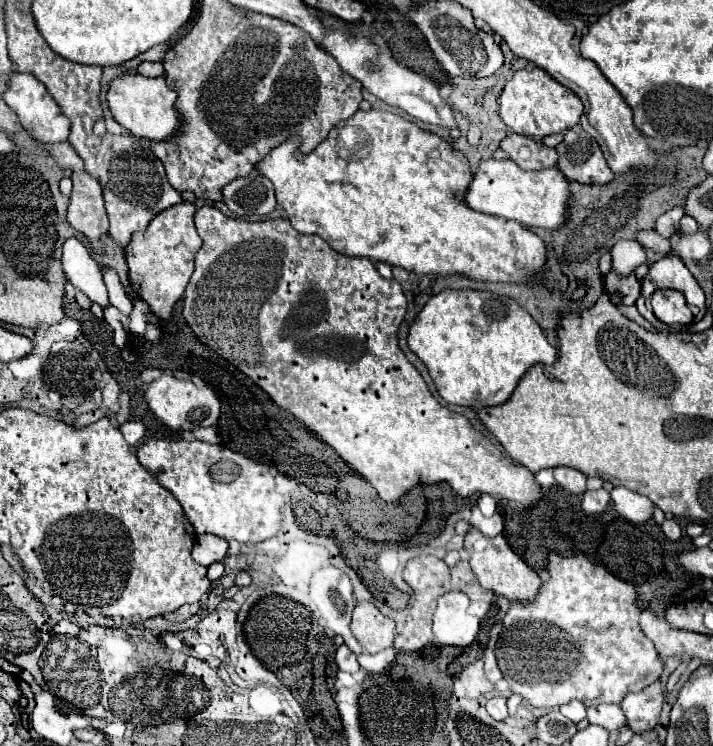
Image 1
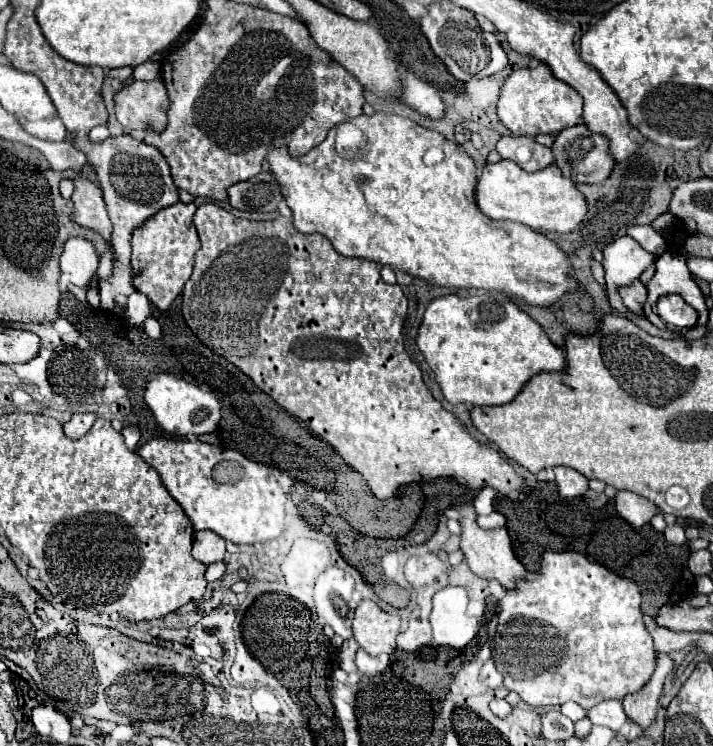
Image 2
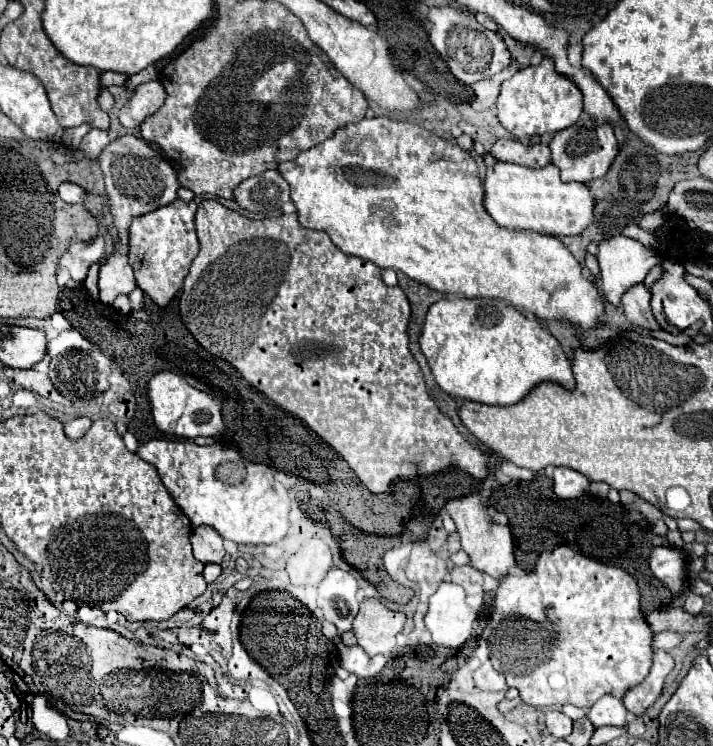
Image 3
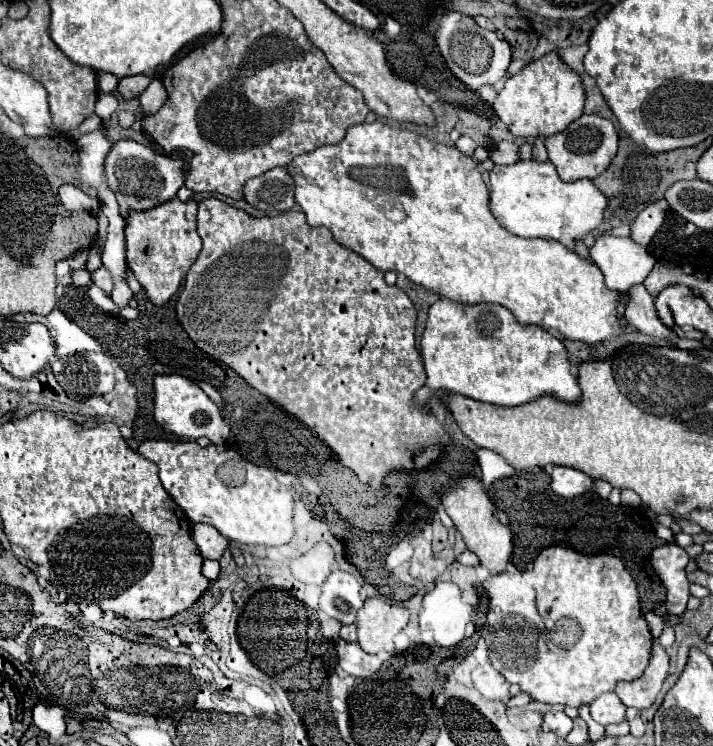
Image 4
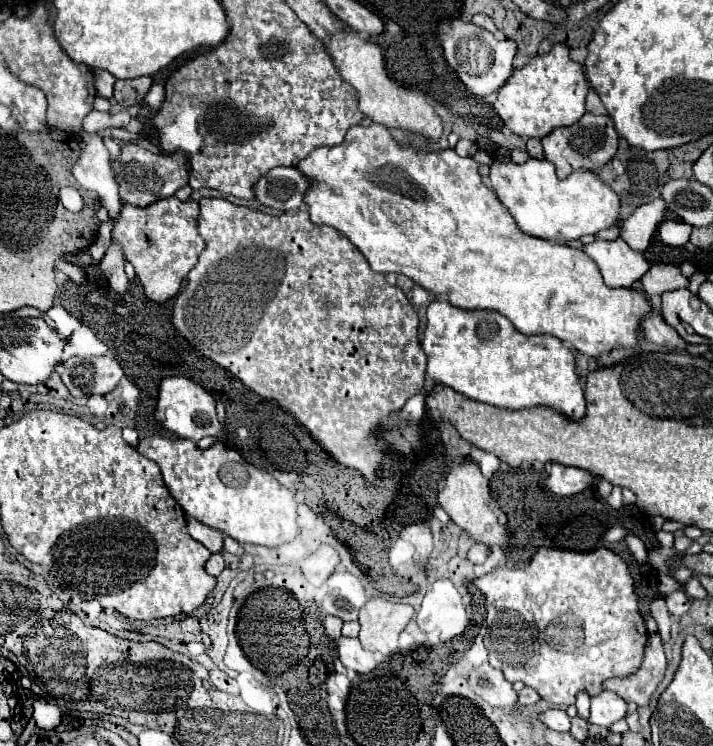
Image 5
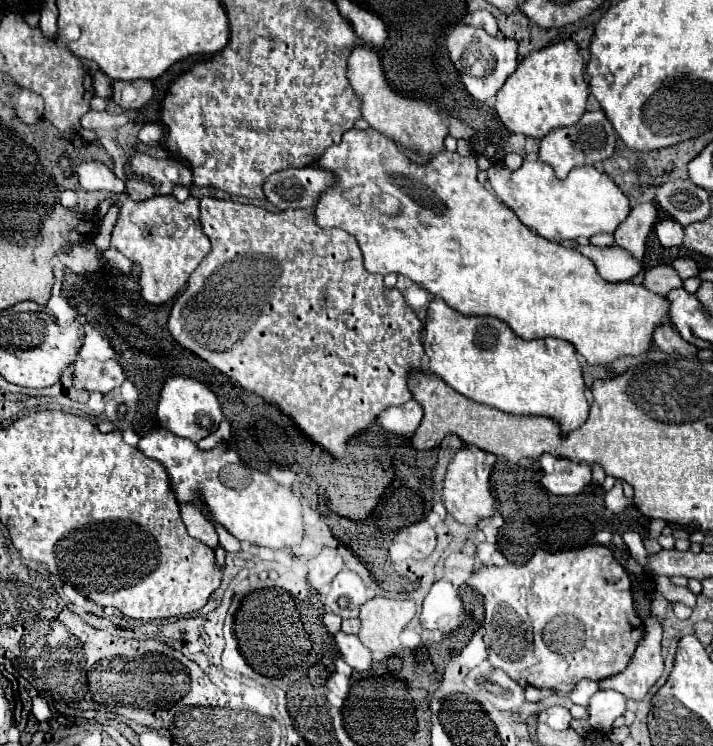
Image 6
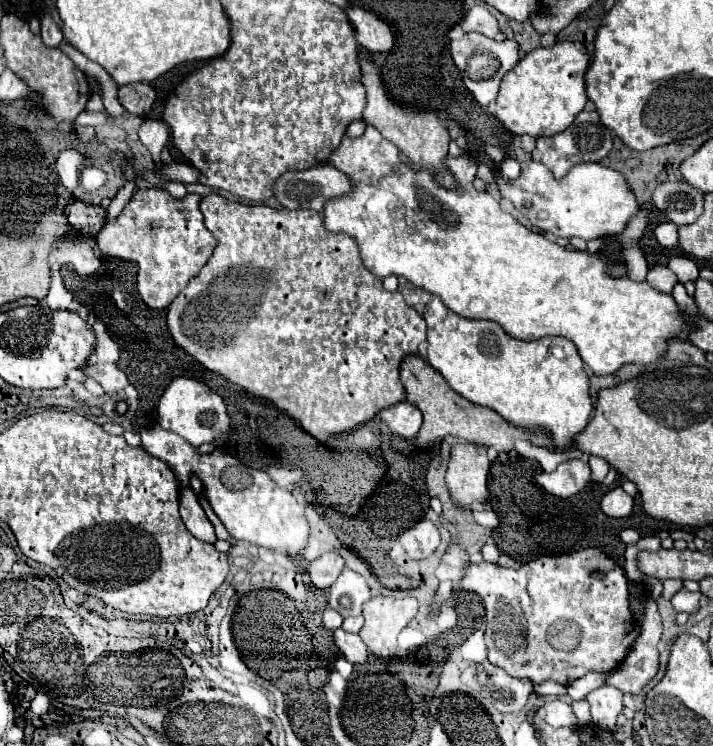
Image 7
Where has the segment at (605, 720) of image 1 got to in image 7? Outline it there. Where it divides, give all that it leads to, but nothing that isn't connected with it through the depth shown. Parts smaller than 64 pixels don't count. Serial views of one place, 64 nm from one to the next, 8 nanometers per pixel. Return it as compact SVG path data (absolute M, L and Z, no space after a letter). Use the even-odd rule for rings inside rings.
M602 686L592 690L586 700L590 704L592 722L600 728L614 730L616 718L622 712L622 692L612 686Z

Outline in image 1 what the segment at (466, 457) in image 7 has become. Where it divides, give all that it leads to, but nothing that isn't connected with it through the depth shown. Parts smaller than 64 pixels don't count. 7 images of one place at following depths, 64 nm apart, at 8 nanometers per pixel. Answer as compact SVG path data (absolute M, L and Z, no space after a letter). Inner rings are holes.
M470 526L468 534L464 536L464 550L470 556L470 568L476 574L478 582L484 588L494 590L496 594L504 596L506 600L520 600L520 602L528 602L536 596L538 588L542 586L542 580L538 578L538 574L528 568L520 556L516 556L506 540L504 534L498 536L484 536L478 528Z

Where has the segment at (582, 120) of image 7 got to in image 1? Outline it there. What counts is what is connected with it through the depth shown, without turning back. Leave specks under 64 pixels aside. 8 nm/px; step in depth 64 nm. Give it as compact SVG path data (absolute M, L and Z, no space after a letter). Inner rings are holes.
M566 130L564 140L556 146L558 168L570 182L606 184L614 178L598 142L584 130Z

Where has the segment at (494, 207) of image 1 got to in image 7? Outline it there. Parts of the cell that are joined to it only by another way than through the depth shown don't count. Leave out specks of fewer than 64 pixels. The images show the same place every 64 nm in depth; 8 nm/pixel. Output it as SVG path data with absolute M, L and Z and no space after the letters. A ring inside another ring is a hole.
M530 162L522 170L518 180L506 182L498 172L494 180L502 196L508 198L518 210L522 210L522 216L526 220L534 222L536 228L544 232L552 230L554 236L562 238L578 236L592 240L598 236L620 234L640 210L634 192L630 192L630 186L626 184L626 178L620 172L604 166L602 162L578 164L570 168L570 172L562 180L556 180L546 166Z

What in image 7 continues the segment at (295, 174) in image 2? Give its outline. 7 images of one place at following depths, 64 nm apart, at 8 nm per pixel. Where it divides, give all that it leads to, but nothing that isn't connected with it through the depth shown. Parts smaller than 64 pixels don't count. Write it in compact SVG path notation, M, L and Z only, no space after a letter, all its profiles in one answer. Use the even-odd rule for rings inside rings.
M366 126L366 132L360 136L360 138L348 138L344 136L342 144L338 146L338 150L334 150L334 154L330 156L328 160L332 166L336 166L340 172L348 174L350 180L354 182L354 192L344 196L344 198L336 198L332 202L328 202L324 206L324 224L330 232L344 232L348 234L350 238L356 240L358 248L360 248L360 256L362 256L362 262L366 264L366 268L380 276L380 278L386 278L390 274L394 276L404 276L408 282L412 282L416 288L422 288L430 294L436 294L442 298L442 302L456 314L464 316L464 318L474 318L474 320L492 320L492 322L498 322L504 332L512 338L518 338L518 340L536 340L536 338L542 338L542 336L564 336L568 338L570 342L576 344L578 348L578 354L582 356L582 360L590 366L590 372L596 374L596 376L608 376L608 374L616 374L624 364L654 364L658 362L664 354L666 354L666 344L670 344L670 340L688 340L690 332L694 330L694 324L686 318L686 314L676 306L676 300L666 294L666 292L660 292L656 288L652 288L648 282L634 282L630 280L628 276L612 276L610 274L610 268L604 260L600 260L596 254L588 254L588 252L578 252L578 250L568 250L568 248L562 248L558 246L556 242L548 240L546 236L538 234L538 232L532 232L528 230L524 224L520 224L514 216L510 216L508 212L504 212L498 202L486 194L486 192L476 192L474 186L472 186L472 180L476 178L476 162L470 160L468 156L464 158L450 158L448 156L448 168L450 172L454 172L456 180L460 182L460 190L446 190L442 186L438 186L434 182L434 178L430 174L422 174L422 172L416 172L412 170L408 164L404 164L400 158L398 158L398 150L392 142L388 142L374 126Z

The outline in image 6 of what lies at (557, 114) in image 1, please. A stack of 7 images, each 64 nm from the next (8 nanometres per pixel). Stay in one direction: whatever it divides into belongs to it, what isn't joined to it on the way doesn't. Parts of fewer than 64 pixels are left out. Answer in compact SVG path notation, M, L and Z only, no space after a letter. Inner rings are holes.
M560 40L528 54L506 78L496 94L496 112L514 134L544 138L548 132L572 126L586 112L588 84L584 80L584 58L572 40Z

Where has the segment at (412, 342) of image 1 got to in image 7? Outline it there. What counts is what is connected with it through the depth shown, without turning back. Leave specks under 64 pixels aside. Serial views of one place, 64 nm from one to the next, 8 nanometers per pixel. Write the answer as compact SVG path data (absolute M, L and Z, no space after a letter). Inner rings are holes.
M434 296L426 304L424 314L426 322L426 360L432 368L436 368L446 382L466 400L486 406L498 412L508 424L514 428L538 432L548 432L554 452L566 452L574 446L574 436L586 428L594 414L594 406L590 400L590 378L584 370L584 362L576 352L576 346L566 338L540 338L534 342L522 342L506 336L506 332L490 320L468 320L456 316L448 310L438 296ZM398 402L394 406L388 406L380 412L380 418L390 426L394 434L400 434L404 438L414 438L422 424L420 424L420 410L408 402Z

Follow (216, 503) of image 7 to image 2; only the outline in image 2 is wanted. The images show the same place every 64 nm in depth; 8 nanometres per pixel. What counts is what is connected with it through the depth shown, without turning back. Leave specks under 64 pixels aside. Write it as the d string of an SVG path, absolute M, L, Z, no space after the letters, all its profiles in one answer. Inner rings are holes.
M154 438L138 448L138 454L158 470L164 486L172 494L172 498L182 506L186 516L190 518L192 526L196 530L212 530L224 540L230 540L234 544L258 544L274 540L284 530L284 514L286 514L286 502L288 494L282 490L278 480L272 474L272 468L266 464L258 464L242 456L238 450L230 450L224 446L214 444L202 444L202 442L190 442L190 440L166 440L166 438Z

